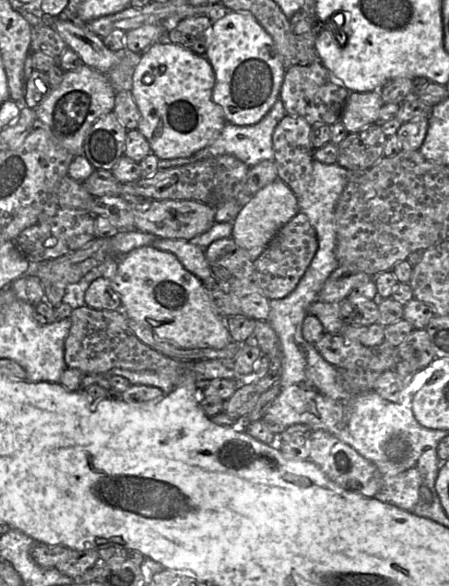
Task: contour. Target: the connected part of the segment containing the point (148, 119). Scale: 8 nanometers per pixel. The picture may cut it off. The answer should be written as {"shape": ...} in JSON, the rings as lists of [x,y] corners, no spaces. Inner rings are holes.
{"shape":[[[169,40],[152,44],[138,58],[132,77],[131,93],[140,112],[137,129],[150,144],[151,154],[160,160],[189,157],[213,143],[227,124],[222,108],[212,99],[215,85],[213,68],[204,55],[198,55]],[[147,73],[153,74],[150,84],[143,81]]]}

